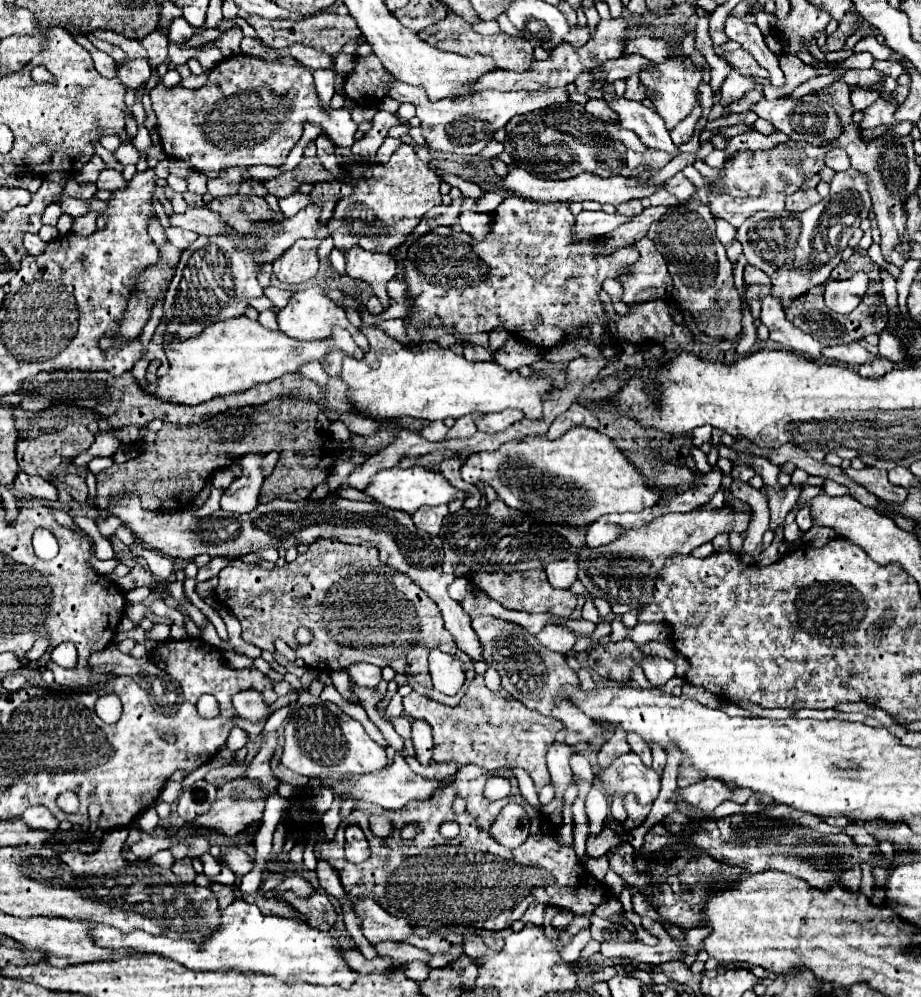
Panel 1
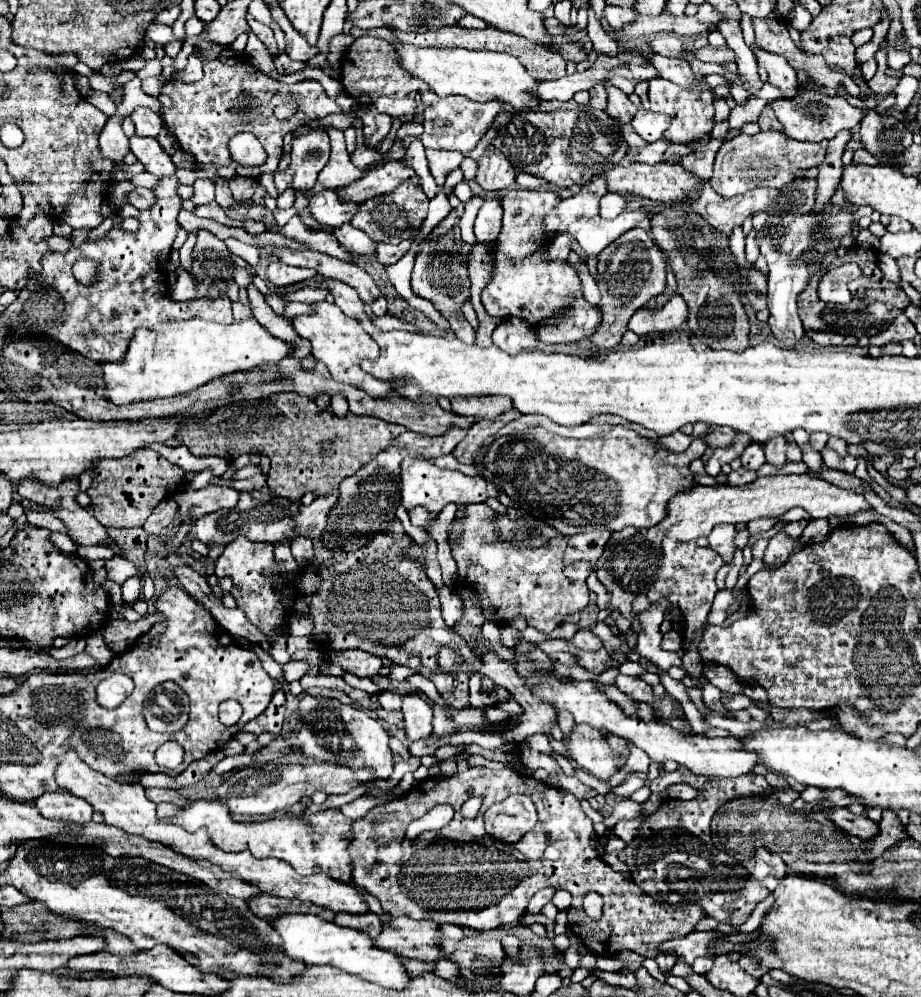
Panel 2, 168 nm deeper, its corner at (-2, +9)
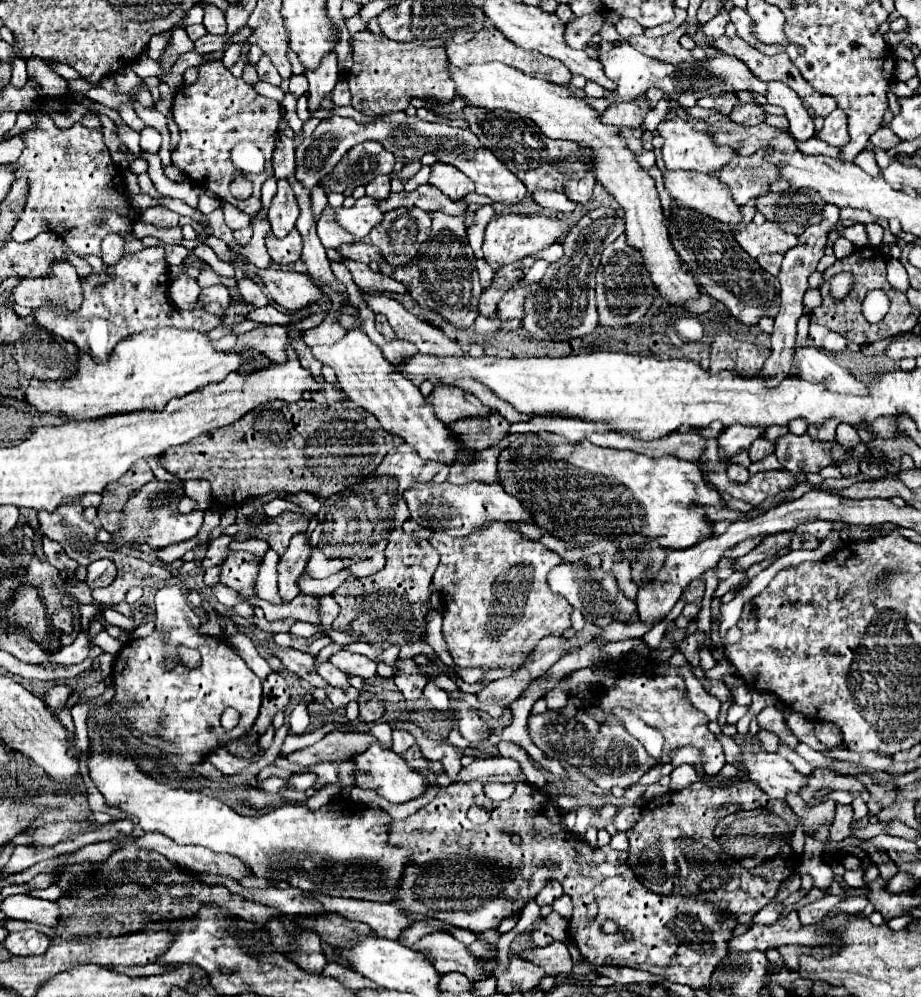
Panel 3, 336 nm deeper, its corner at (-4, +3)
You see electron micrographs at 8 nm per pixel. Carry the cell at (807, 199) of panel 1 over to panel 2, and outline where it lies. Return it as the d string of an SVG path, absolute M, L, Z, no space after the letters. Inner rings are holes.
M796 179L794 183L774 191L774 189L754 189L754 191L746 191L744 195L736 195L736 197L720 197L712 187L710 183L700 183L698 185L700 189L700 197L690 203L690 207L700 213L714 229L722 231L724 235L730 235L732 229L736 225L742 225L744 219L748 215L754 215L758 211L764 211L768 215L784 215L784 213L792 213L792 215L804 215L812 209L814 201L816 201L816 179Z

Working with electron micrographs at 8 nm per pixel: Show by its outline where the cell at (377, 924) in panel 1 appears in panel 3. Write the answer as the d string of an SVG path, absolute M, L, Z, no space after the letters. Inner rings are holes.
M442 931L428 933L422 939L418 939L412 945L412 949L422 953L432 965L436 965L436 971L440 973L458 971L472 981L486 979L490 975L490 967L484 969L482 965L478 965L476 957L468 953L466 945L456 941L450 933L442 933Z

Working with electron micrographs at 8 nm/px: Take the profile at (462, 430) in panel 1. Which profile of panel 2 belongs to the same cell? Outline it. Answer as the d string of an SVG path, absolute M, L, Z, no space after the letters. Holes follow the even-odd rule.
M450 429L446 437L422 437L420 433L406 431L396 437L382 453L378 453L370 463L360 467L352 477L344 479L338 487L340 497L328 513L328 525L324 533L332 535L376 535L382 533L382 525L394 519L396 507L400 505L400 463L404 457L424 457L438 459L440 455L452 453L452 449L464 439L466 429Z

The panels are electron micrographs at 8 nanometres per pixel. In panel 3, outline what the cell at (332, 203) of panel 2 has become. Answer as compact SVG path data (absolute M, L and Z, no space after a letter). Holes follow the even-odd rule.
M360 197L356 199L354 207L340 207L334 209L336 221L356 237L356 241L362 241L372 227L376 227L382 221L382 211L376 205L376 199L372 197Z

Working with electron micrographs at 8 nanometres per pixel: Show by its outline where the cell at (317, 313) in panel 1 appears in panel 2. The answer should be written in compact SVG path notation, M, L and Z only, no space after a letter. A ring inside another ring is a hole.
M320 301L316 303L318 313L316 315L300 315L294 317L294 329L300 337L308 339L312 345L312 356L318 361L326 363L326 367L330 369L330 373L334 375L334 379L348 383L352 387L362 389L364 393L368 393L374 399L386 399L392 395L392 391L396 389L397 383L394 381L378 381L376 377L364 373L360 369L360 361L362 359L370 359L376 361L378 359L378 345L374 343L374 339L362 329L362 325L350 317L346 317L338 305Z

